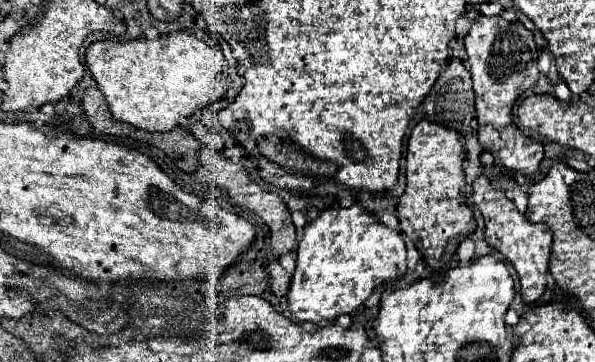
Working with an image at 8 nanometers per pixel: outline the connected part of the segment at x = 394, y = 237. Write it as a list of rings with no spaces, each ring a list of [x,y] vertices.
[[[359,206],[327,210],[323,212],[323,216],[319,216],[305,228],[303,238],[299,242],[297,268],[291,278],[291,288],[287,294],[289,310],[295,314],[299,322],[311,322],[311,324],[335,322],[339,314],[355,312],[371,296],[375,288],[379,288],[381,284],[391,284],[393,280],[401,278],[399,274],[403,272],[407,272],[405,242],[395,230],[387,228],[375,216],[371,216]]]

